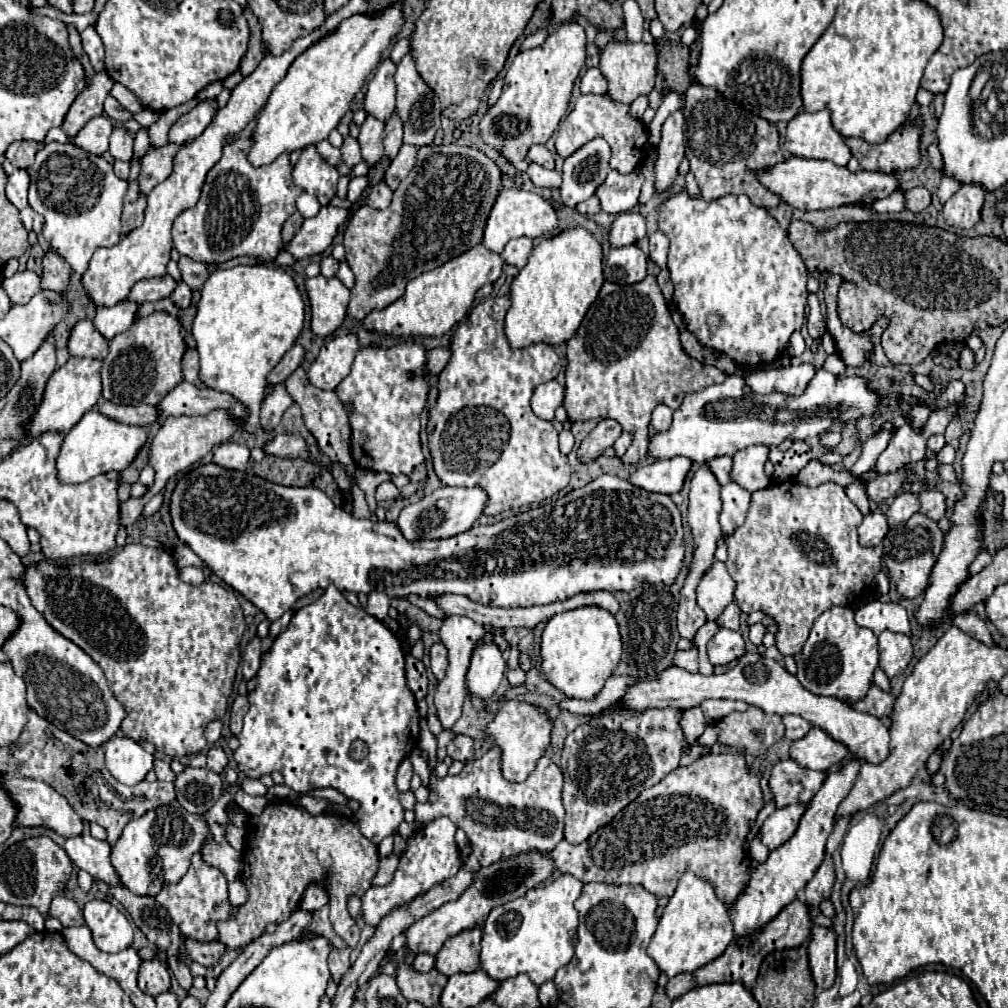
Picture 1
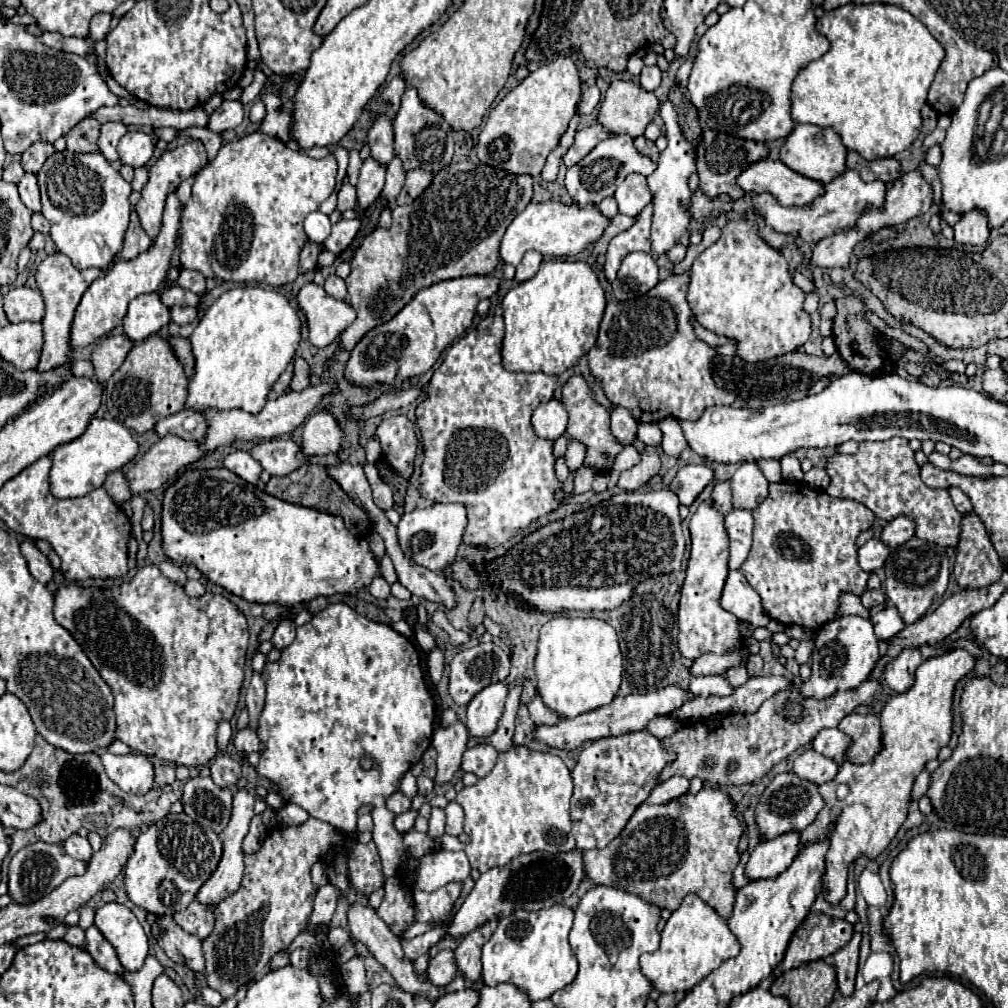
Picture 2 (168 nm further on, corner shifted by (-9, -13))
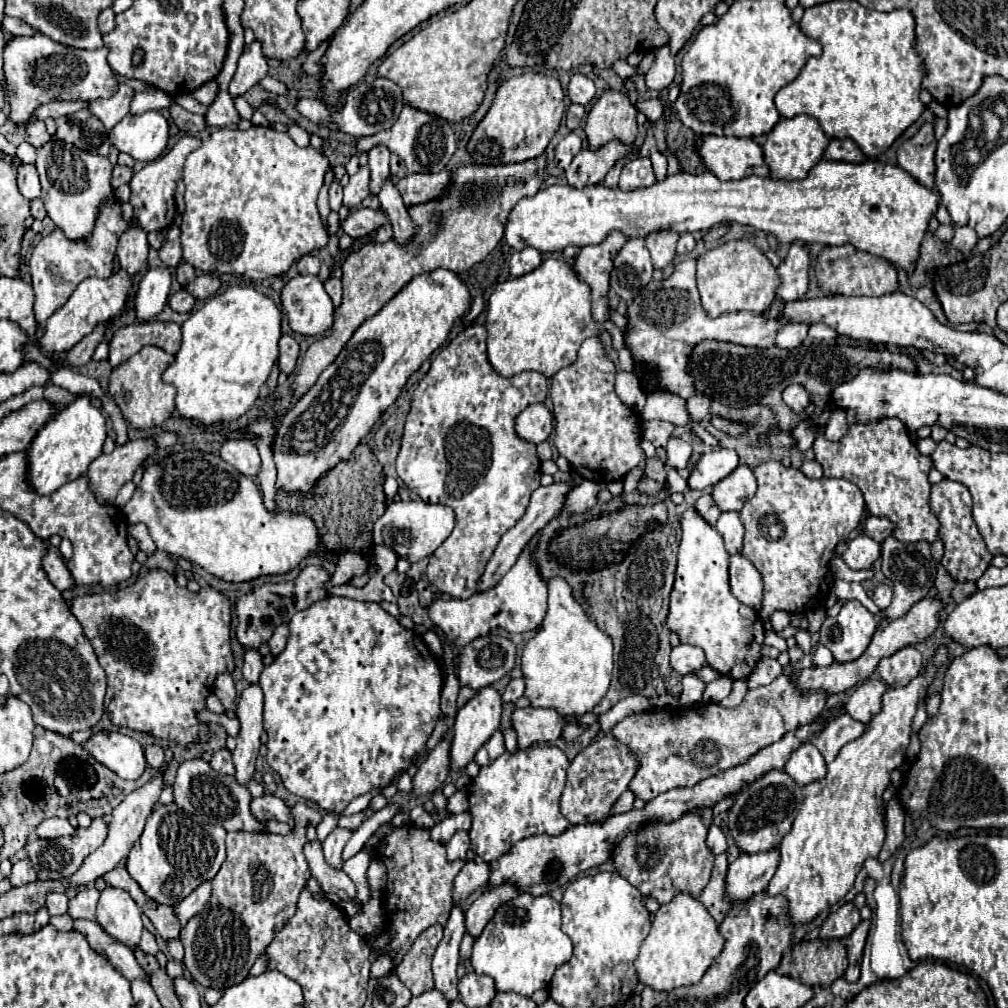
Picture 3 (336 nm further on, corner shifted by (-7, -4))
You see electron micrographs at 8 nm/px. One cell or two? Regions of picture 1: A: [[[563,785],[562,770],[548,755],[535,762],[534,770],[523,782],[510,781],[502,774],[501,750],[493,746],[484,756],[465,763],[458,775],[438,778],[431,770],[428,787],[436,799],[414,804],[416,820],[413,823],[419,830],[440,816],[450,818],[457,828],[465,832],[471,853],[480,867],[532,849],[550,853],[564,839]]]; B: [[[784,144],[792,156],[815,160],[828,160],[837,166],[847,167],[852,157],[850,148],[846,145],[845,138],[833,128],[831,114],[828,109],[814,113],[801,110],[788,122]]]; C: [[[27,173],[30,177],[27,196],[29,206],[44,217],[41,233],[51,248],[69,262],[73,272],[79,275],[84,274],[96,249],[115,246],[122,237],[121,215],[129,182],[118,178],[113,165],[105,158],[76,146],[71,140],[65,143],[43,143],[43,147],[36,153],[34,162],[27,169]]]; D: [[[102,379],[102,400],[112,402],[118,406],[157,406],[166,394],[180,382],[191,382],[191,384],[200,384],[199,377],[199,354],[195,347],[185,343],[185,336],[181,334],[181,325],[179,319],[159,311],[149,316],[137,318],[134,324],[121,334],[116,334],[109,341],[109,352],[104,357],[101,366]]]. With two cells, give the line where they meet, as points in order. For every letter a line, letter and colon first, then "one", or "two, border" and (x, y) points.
A: one
B: one
C: one
D: two, border (187, 345), (180, 360), (181, 374), (184, 380)

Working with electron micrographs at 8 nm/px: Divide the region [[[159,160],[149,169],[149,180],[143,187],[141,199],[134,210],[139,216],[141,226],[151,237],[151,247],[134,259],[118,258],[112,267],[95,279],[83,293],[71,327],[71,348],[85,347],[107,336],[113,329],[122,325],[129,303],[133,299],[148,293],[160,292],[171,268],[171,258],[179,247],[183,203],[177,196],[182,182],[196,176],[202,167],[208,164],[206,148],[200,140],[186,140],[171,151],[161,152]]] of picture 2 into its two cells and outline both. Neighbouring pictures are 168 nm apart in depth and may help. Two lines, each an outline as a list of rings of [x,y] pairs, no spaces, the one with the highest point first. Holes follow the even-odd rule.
[[[194,139],[184,141],[171,151],[161,152],[159,157],[159,160],[151,165],[149,169],[148,183],[140,191],[141,199],[134,208],[139,216],[141,226],[151,237],[151,240],[154,240],[156,235],[159,234],[167,196],[172,192],[176,192],[182,182],[185,182],[189,177],[196,176],[196,173],[208,164],[205,146],[200,140]]]
[[[177,191],[170,193],[162,213],[159,234],[152,240],[151,247],[134,259],[118,258],[112,267],[108,267],[101,277],[89,285],[75,311],[70,335],[71,348],[85,347],[107,336],[113,329],[122,325],[128,305],[133,299],[139,295],[160,292],[163,283],[168,279],[172,255],[176,247],[179,247],[183,209],[184,205],[179,200]]]

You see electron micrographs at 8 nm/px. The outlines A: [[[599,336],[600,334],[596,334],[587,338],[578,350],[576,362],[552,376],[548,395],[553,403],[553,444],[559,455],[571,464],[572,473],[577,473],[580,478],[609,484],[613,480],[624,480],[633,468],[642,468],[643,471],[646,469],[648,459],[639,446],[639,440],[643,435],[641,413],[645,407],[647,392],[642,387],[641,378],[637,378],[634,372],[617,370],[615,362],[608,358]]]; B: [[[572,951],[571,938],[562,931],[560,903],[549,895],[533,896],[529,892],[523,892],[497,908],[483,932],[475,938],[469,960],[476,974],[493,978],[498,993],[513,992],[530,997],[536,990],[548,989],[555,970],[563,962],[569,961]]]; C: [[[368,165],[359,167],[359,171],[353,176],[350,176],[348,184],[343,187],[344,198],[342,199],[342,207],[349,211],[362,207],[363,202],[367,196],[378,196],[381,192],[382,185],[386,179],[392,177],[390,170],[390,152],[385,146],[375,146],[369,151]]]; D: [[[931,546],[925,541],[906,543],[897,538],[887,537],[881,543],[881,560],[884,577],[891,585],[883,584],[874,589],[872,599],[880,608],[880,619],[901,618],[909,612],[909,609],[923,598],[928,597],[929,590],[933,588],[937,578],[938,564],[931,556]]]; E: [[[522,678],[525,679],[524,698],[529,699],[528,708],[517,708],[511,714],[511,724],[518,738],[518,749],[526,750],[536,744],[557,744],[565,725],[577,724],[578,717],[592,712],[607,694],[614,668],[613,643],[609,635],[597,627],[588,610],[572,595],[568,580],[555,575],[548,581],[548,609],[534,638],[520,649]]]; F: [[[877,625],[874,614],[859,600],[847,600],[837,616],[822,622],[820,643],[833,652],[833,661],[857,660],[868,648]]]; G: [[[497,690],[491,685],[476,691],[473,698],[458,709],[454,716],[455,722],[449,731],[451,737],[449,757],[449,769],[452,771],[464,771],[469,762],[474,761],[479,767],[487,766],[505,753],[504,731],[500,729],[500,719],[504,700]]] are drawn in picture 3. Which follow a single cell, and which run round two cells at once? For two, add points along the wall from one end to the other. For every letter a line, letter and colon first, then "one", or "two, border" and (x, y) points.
A: two, border (618, 370), (614, 381), (615, 393), (624, 403), (632, 406), (640, 413)
B: one
C: two, border (368, 165), (368, 191), (370, 193)
D: two, border (891, 584), (890, 602), (880, 610)
E: two, border (530, 704), (532, 707), (552, 708), (568, 719), (576, 718)
F: one
G: two, border (499, 729), (474, 754), (474, 760)

